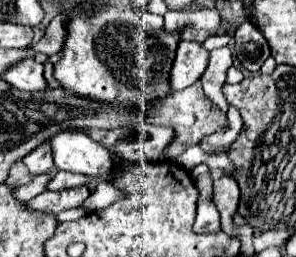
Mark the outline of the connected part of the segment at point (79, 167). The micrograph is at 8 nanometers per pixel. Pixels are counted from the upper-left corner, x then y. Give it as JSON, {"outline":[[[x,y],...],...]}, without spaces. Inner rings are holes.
{"outline":[[[60,130],[48,140],[48,144],[52,146],[54,164],[60,170],[96,178],[108,174],[112,168],[110,154],[82,130]]]}

